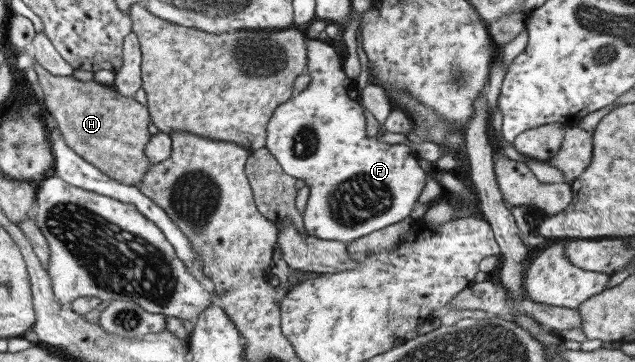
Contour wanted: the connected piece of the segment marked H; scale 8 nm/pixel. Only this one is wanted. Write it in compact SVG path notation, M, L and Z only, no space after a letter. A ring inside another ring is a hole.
M38 64L34 65L34 69L37 74L38 86L36 88L39 92L39 103L42 103L42 106L54 118L65 145L108 178L126 186L137 186L150 166L143 151L150 136L146 129L149 122L147 107L142 106L132 97L120 96L112 85L100 85L93 80L80 81L72 75L54 77Z

